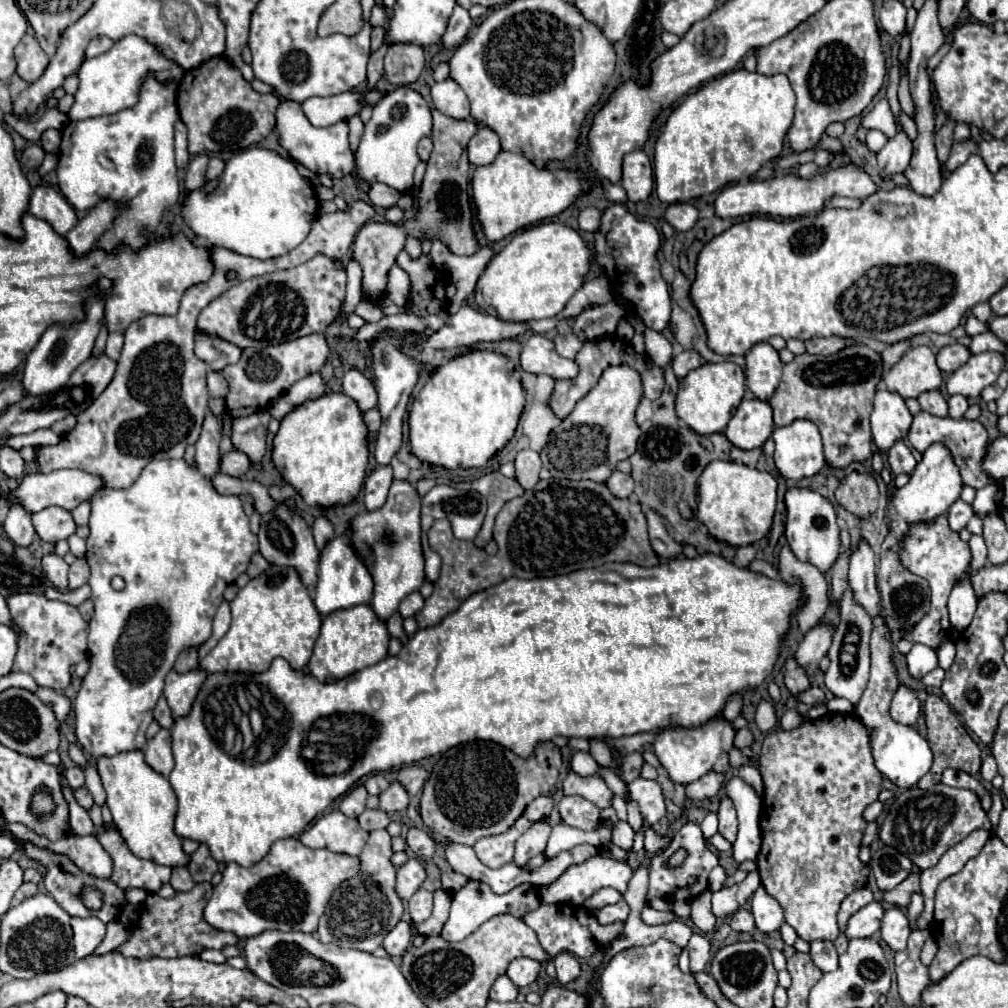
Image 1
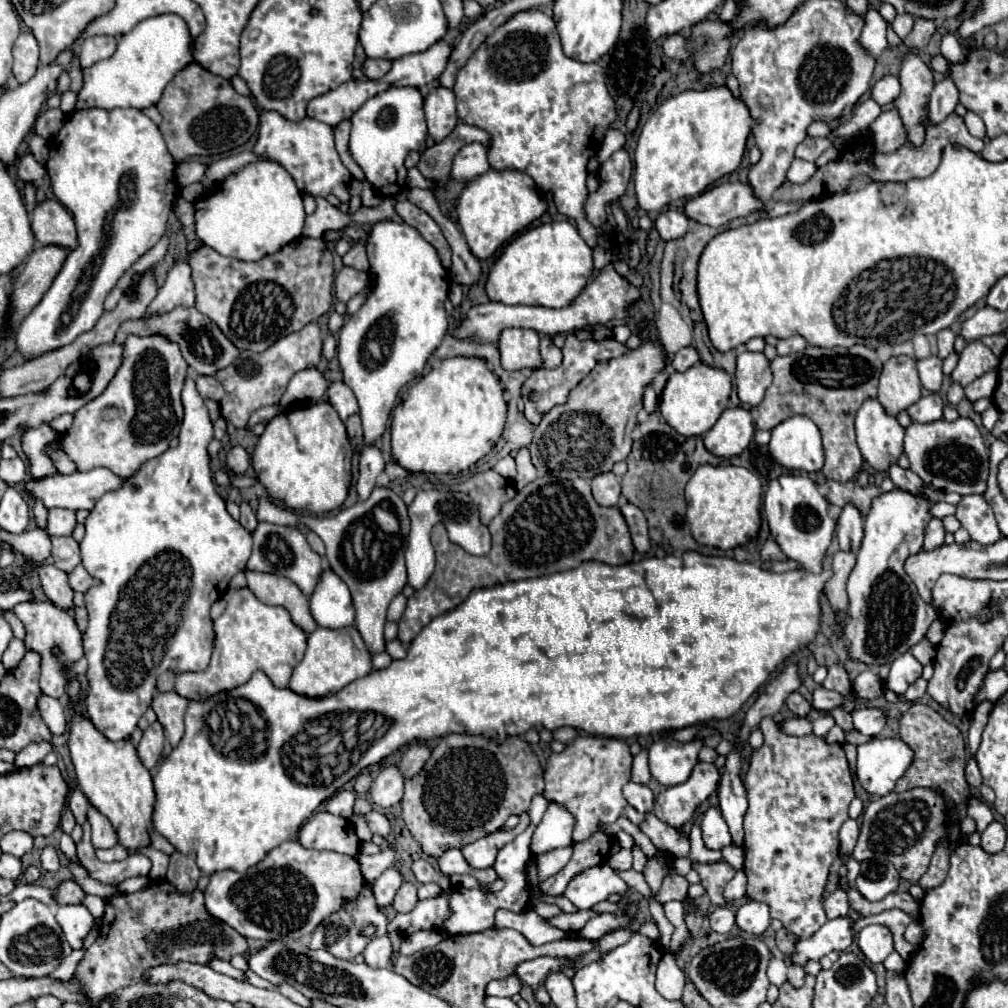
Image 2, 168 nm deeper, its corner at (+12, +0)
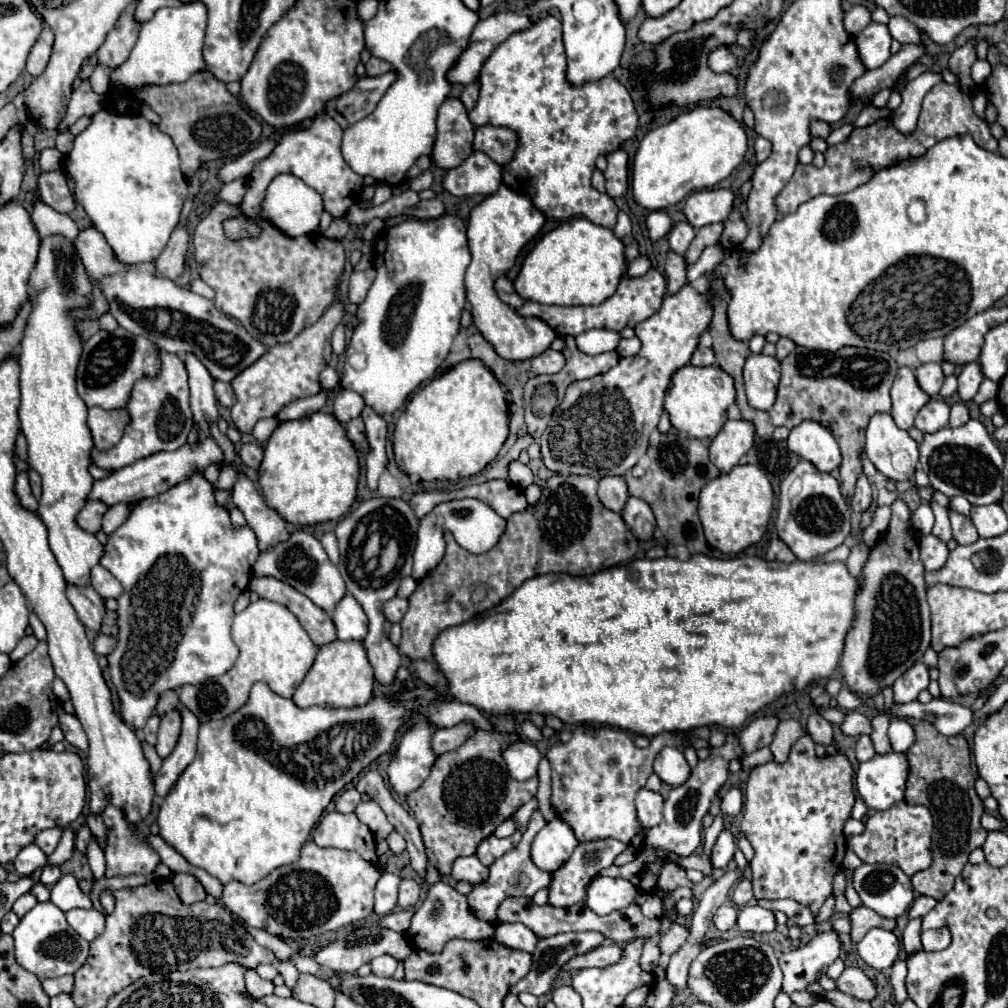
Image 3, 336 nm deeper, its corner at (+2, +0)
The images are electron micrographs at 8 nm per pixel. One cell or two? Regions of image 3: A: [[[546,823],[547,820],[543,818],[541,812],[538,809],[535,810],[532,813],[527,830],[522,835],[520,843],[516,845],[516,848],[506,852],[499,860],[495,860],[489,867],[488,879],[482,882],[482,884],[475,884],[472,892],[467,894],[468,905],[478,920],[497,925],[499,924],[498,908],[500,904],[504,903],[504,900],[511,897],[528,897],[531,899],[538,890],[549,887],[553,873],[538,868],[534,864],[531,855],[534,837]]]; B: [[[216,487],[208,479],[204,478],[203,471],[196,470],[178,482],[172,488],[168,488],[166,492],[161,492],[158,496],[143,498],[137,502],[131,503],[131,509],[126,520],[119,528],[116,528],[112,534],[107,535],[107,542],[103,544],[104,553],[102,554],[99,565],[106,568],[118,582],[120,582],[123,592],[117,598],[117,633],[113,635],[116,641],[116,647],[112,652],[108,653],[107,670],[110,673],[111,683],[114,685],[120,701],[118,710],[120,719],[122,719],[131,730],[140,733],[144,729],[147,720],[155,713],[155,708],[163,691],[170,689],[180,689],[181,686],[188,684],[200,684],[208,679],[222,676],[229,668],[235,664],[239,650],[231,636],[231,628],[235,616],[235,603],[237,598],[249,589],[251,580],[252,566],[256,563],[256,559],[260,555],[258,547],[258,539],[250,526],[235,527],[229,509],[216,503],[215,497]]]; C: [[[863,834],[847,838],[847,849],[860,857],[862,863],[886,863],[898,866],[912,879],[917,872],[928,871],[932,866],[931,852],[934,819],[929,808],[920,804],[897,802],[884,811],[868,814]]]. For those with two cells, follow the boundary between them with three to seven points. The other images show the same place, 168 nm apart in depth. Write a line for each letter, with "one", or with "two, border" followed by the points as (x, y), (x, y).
A: one
B: one
C: one

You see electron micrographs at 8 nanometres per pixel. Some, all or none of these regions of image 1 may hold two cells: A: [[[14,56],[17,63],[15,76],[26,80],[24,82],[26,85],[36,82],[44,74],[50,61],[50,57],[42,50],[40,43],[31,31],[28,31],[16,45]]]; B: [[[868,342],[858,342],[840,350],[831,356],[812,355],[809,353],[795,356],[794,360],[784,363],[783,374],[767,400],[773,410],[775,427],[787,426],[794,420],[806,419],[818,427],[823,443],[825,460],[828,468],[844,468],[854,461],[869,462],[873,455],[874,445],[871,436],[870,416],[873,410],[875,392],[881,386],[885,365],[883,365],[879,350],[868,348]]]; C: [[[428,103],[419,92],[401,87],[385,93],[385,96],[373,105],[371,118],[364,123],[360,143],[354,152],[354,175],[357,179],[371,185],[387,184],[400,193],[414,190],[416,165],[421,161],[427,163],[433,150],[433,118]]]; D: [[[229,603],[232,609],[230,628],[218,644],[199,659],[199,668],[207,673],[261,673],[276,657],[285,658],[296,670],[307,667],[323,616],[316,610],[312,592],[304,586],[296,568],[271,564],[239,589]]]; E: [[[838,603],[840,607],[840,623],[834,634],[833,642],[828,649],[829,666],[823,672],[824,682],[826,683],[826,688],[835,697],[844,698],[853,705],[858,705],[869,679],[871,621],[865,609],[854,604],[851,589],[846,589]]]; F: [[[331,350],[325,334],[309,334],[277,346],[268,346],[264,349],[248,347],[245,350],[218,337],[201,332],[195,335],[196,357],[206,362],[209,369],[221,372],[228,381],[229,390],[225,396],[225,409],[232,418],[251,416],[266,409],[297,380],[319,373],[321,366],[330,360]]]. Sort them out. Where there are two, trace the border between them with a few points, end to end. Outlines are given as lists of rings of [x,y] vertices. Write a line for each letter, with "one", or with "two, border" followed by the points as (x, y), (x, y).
A: one
B: one
C: two, border (430, 137), (426, 135), (418, 141), (416, 153), (420, 161)
D: one
E: one
F: two, border (242, 350), (239, 358), (234, 363), (226, 365), (221, 371)

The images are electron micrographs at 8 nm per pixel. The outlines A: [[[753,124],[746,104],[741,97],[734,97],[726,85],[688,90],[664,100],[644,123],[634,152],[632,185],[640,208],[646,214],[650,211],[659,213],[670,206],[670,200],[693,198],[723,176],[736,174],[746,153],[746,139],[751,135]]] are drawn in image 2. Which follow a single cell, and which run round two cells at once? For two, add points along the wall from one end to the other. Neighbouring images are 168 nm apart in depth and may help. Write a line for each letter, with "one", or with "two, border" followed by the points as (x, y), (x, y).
A: one

